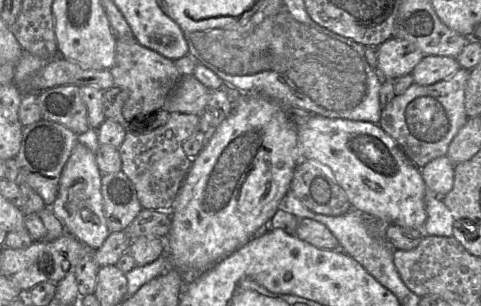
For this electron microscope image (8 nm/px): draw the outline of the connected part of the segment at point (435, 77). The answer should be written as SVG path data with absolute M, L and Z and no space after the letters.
M424 56L412 71L414 83L431 85L454 75L460 65L455 58L447 56Z

